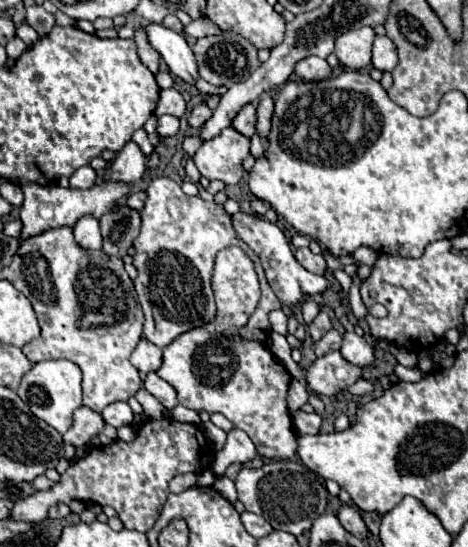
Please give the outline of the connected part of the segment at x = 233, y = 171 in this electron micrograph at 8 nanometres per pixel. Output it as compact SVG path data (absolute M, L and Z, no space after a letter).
M232 126L224 128L212 140L202 142L194 154L196 168L208 180L222 180L224 184L238 184L244 168L244 158L250 156L250 138L242 136Z

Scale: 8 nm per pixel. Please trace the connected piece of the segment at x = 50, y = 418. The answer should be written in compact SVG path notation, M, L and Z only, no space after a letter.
M46 360L32 366L32 370L22 378L20 388L16 390L22 400L30 404L30 410L40 420L46 420L60 434L66 434L74 424L72 412L82 406L82 370L70 360Z

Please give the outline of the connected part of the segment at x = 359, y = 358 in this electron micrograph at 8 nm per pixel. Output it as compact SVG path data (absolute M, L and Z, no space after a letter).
M344 332L342 334L342 348L340 348L340 352L342 352L342 356L348 360L348 362L352 362L352 364L356 364L356 366L360 366L360 368L364 368L364 366L374 366L376 364L376 358L374 358L374 346L370 346L368 342L366 342L366 338L364 336L358 336L356 332Z

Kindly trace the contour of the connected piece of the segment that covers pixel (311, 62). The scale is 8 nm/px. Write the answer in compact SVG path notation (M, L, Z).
M308 56L304 60L300 60L296 64L296 76L302 78L302 80L312 80L312 82L318 82L318 80L326 80L332 76L332 68L330 64L324 60L324 58L318 58L318 56Z

